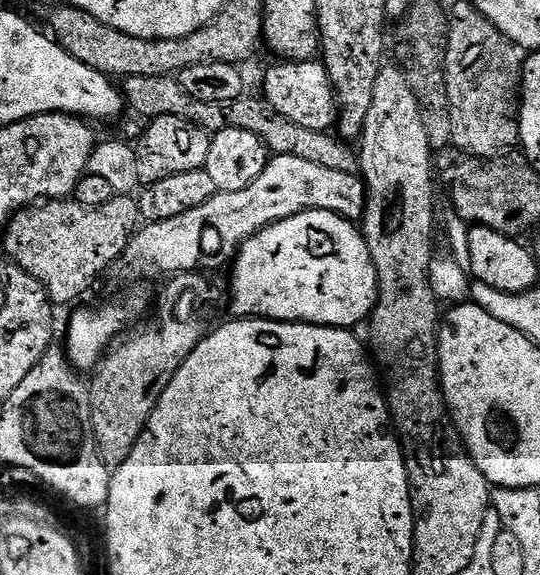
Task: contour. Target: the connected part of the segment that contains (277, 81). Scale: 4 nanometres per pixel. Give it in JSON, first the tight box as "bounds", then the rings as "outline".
{"bounds":[262,61,341,132],"outline":[[[279,61],[276,67],[271,67],[263,75],[262,98],[267,100],[281,117],[289,117],[289,121],[297,121],[305,129],[317,129],[330,132],[335,119],[340,118],[341,103],[337,98],[335,87],[327,67],[322,61],[308,61],[305,63]]]}

